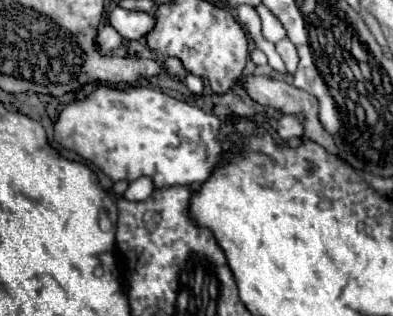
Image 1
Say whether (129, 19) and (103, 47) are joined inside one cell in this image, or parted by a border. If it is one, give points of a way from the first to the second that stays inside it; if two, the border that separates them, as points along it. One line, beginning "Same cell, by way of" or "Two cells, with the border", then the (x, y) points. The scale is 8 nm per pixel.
Two cells, with the border (106, 21), (121, 34), (124, 41)

